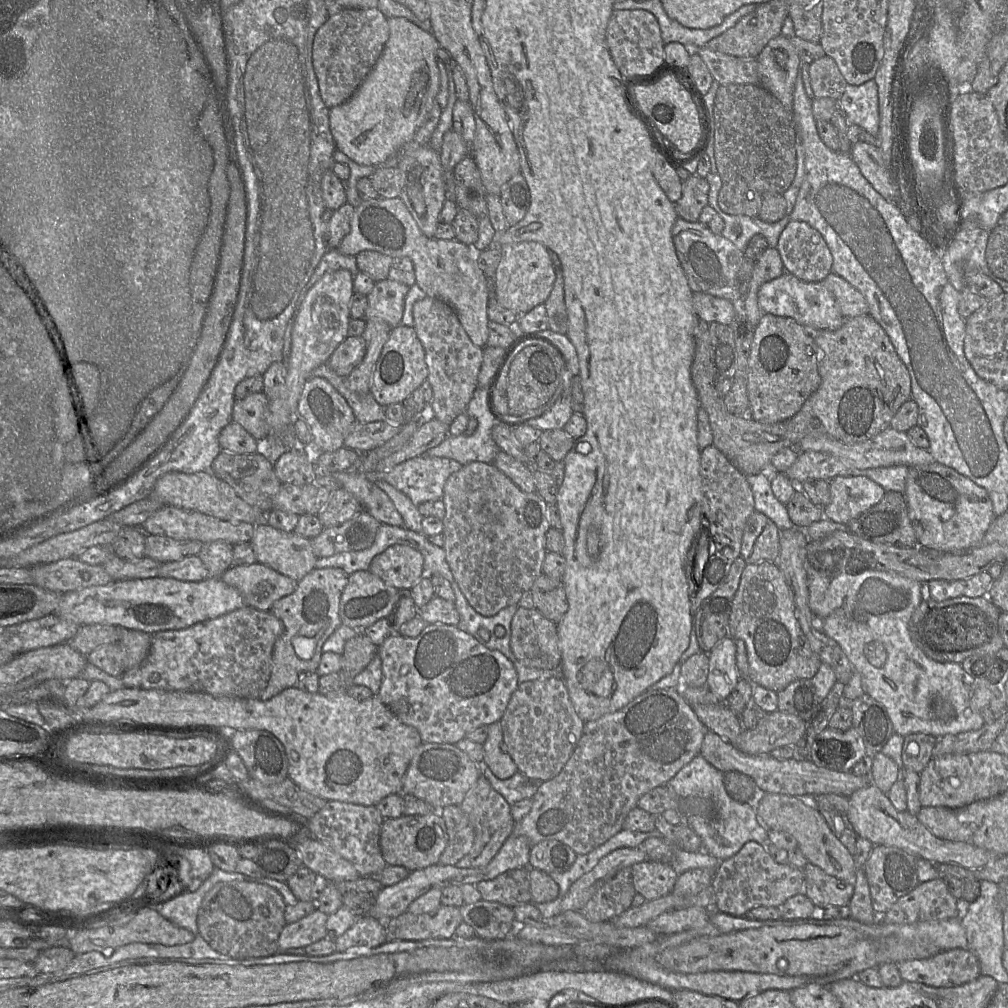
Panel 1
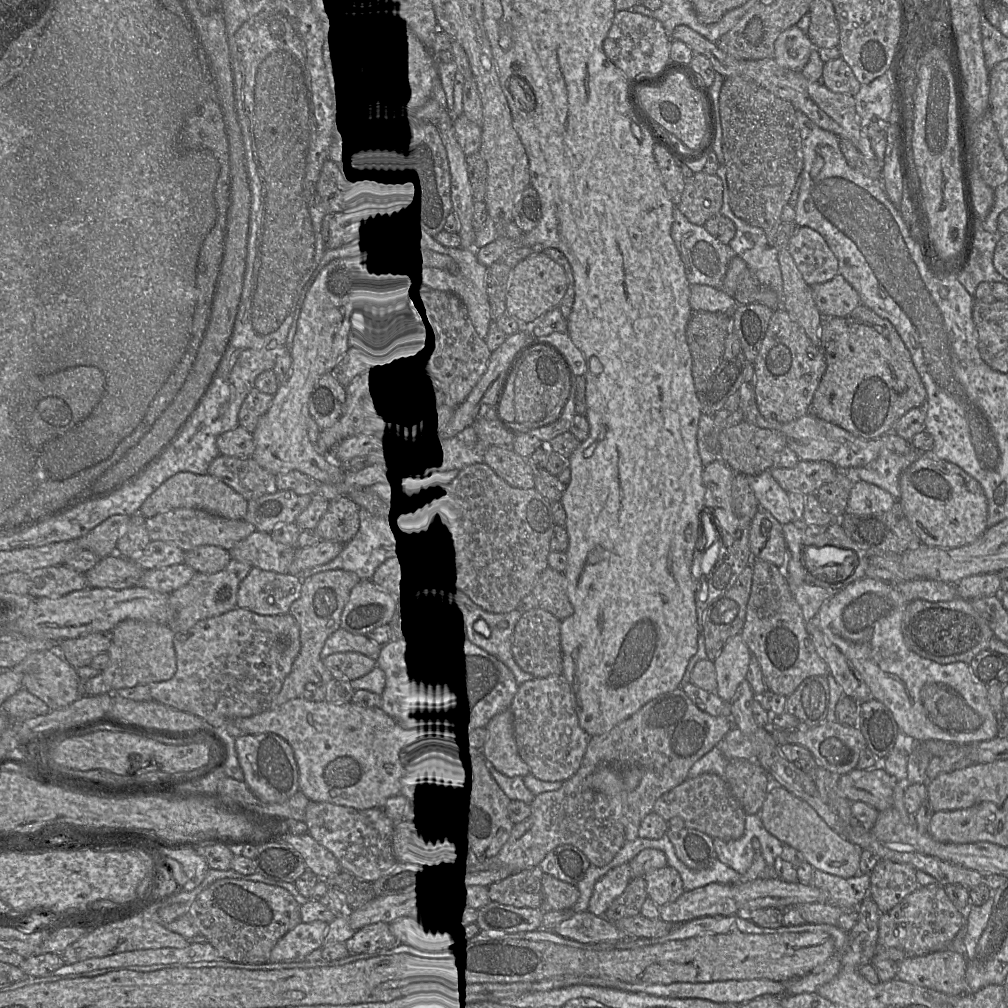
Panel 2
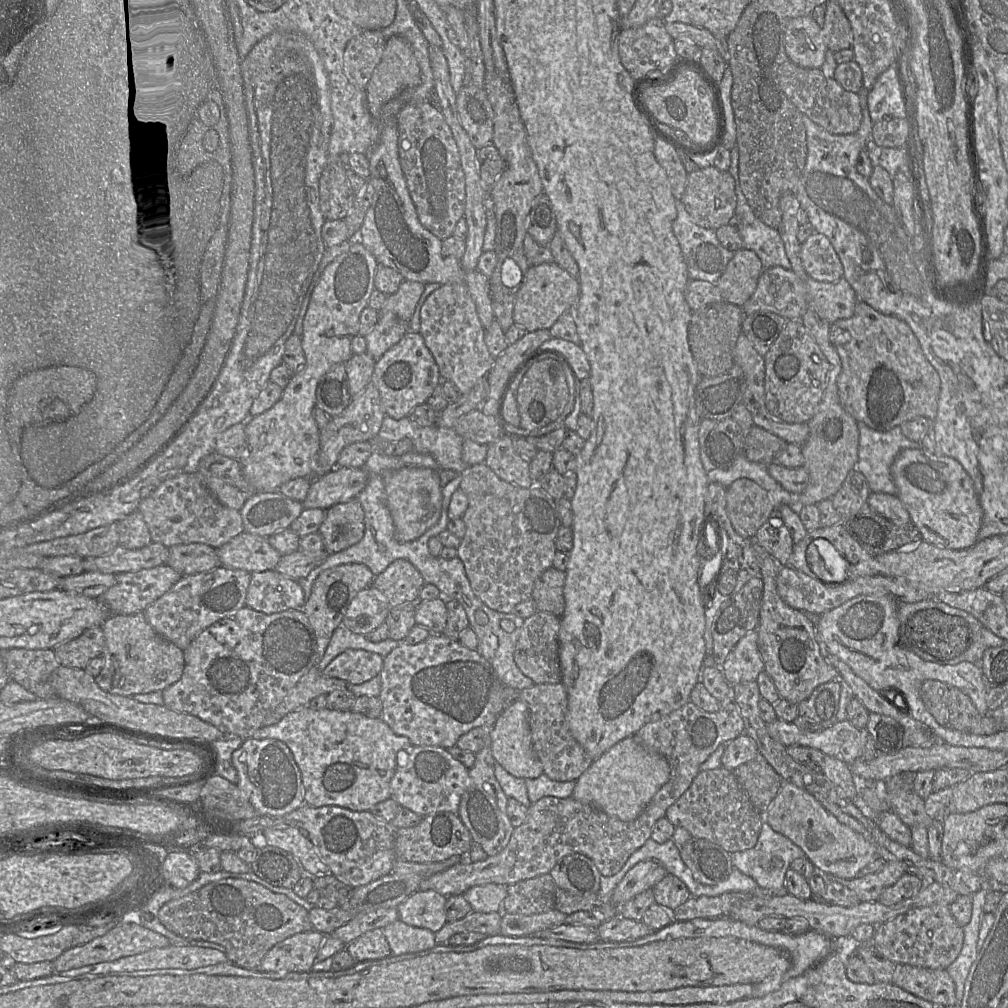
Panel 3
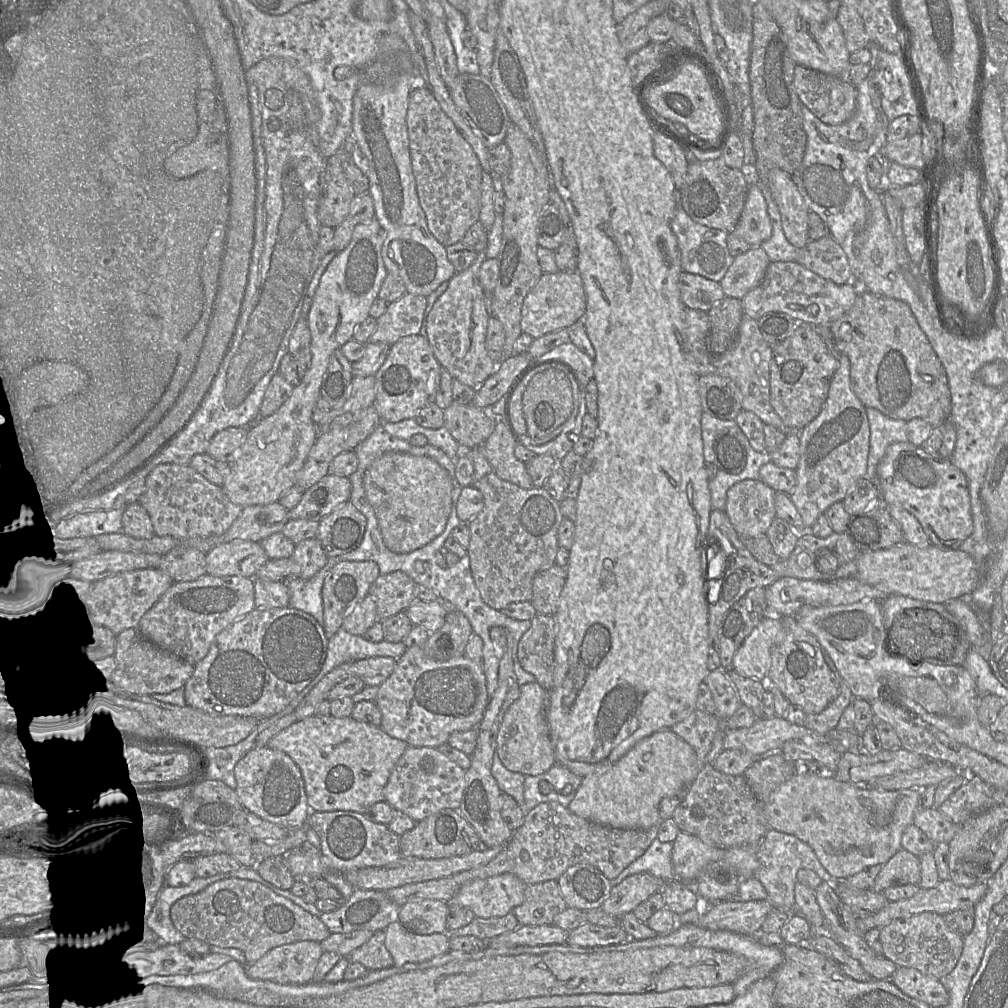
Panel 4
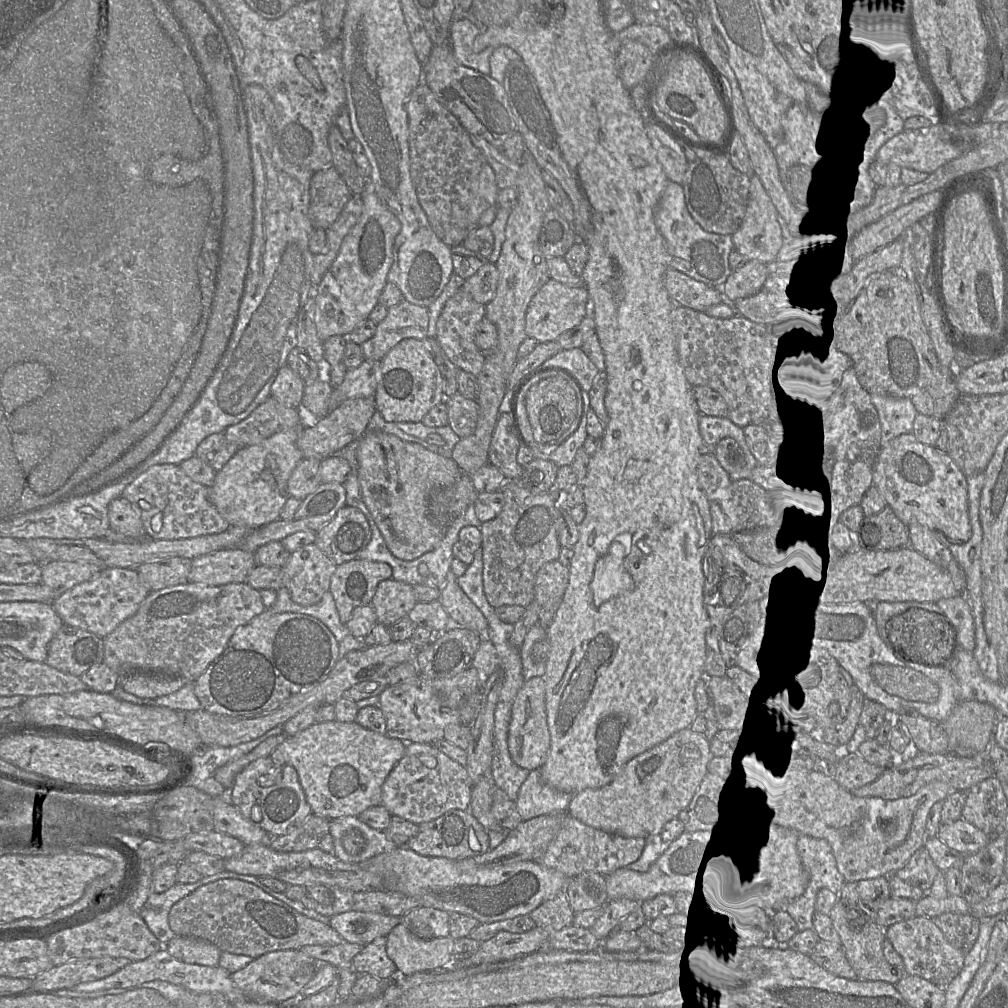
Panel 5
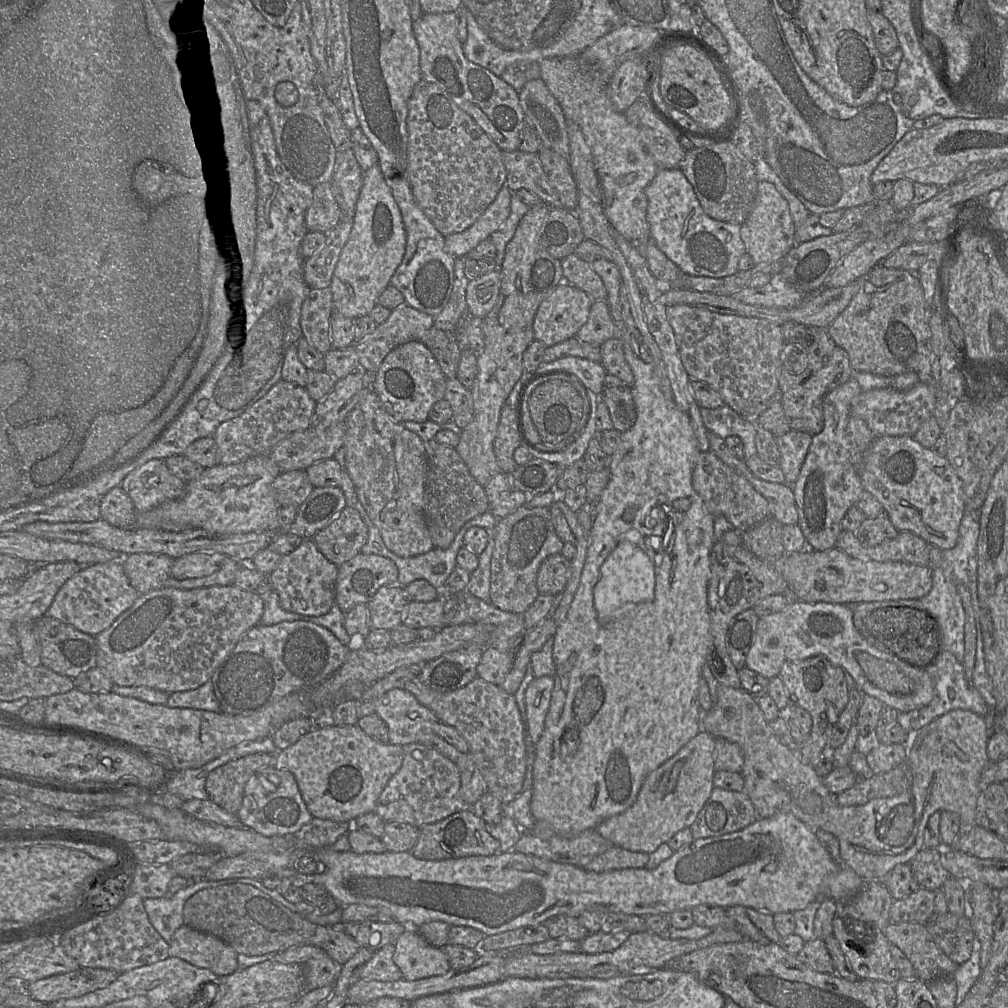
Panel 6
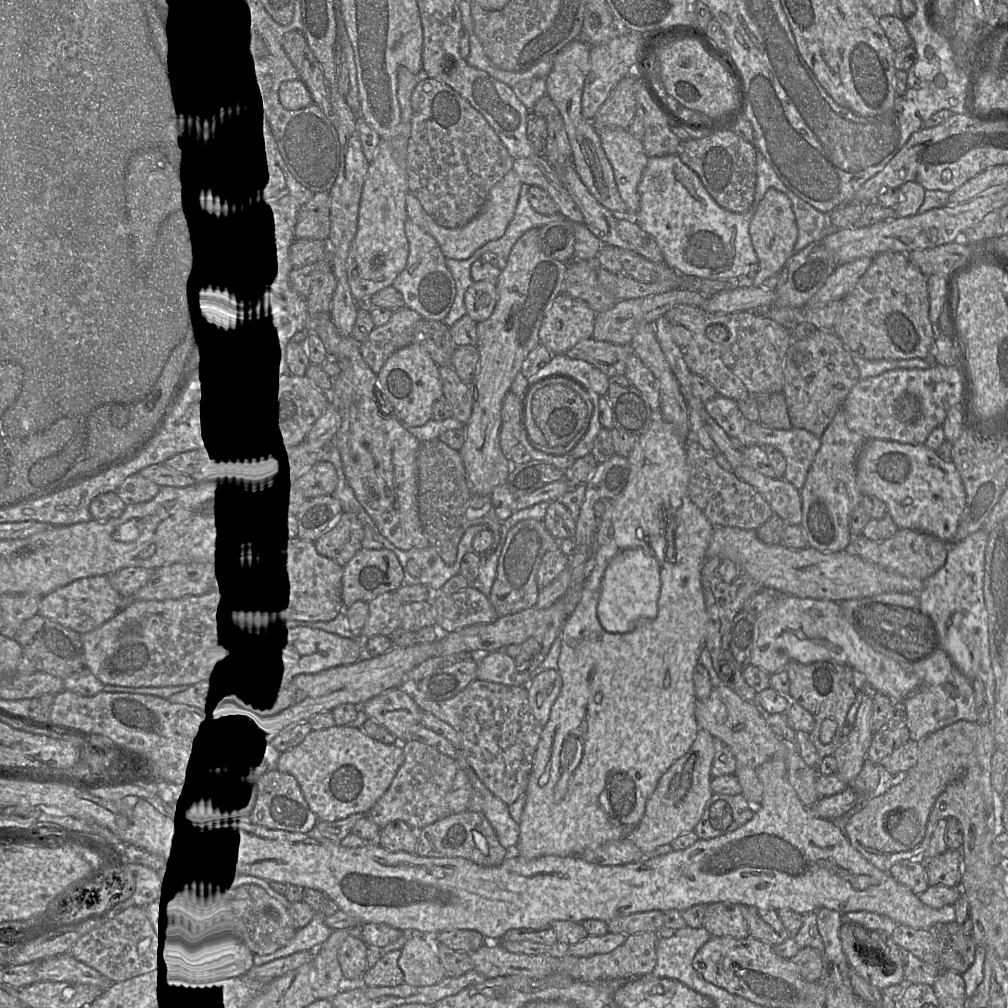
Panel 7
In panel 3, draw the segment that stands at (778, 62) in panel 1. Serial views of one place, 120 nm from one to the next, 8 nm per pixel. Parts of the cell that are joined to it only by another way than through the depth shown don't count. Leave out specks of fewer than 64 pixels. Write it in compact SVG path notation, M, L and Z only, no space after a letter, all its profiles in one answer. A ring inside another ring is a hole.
M811 15L793 18L788 22L785 51L789 61L802 68L821 68L828 48L822 38L822 28Z

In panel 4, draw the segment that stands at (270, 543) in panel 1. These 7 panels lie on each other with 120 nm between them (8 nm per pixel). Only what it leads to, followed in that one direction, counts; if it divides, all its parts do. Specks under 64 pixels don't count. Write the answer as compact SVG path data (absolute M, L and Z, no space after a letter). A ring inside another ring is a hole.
M233 540L221 544L206 554L206 573L215 577L243 576L256 577L259 569L269 561L260 542Z

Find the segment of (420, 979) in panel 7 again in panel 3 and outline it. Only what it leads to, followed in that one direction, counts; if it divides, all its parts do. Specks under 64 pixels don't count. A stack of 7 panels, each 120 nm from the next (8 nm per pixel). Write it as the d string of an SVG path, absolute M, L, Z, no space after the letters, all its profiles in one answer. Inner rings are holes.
M399 919L382 928L382 931L391 954L395 956L430 950L437 945L434 932L410 926Z

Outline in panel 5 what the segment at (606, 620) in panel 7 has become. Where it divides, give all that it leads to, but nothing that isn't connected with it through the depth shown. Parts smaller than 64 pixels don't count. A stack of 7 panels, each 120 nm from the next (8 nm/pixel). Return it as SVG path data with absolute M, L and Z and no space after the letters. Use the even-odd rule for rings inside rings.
M614 540L595 566L590 583L595 605L600 605L632 588L633 579L624 567L625 547Z

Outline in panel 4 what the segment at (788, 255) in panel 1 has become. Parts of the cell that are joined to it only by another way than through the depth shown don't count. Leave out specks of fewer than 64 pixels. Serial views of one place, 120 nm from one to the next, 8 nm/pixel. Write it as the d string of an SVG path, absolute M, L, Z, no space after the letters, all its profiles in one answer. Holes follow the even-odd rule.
M831 236L810 241L802 248L801 258L797 263L837 285L852 281L847 255Z

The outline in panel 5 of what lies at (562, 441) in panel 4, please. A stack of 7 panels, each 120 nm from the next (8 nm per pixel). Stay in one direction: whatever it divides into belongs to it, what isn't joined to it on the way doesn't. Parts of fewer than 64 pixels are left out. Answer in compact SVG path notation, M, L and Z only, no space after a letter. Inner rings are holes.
M581 389L583 398L583 413L577 430L558 446L548 446L548 449L536 448L532 446L535 443L525 443L535 452L543 453L544 460L553 461L558 467L571 465L574 457L584 441L588 437L586 424L587 414L591 409L589 394L586 390Z

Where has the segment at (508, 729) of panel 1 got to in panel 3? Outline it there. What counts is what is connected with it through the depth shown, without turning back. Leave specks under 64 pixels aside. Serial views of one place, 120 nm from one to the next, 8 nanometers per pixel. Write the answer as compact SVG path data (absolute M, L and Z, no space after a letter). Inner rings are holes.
M562 682L556 684L533 684L518 692L529 711L529 726L532 748L543 766L543 773L559 782L576 781L586 771L593 760L572 735L567 721L567 690Z

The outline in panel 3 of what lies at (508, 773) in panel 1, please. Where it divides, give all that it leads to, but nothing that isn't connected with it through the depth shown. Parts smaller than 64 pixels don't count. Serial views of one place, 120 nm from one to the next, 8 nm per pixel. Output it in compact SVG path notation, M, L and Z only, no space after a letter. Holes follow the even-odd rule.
M520 698L515 699L495 720L491 730L491 748L495 761L514 777L535 779L543 773L542 763L532 748L528 707Z

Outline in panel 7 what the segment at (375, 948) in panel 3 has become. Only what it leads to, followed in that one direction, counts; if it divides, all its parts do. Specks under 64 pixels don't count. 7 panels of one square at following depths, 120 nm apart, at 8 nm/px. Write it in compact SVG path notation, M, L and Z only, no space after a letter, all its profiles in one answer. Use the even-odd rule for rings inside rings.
M395 949L381 957L362 978L367 986L394 987L402 984L404 973L398 965L400 949Z

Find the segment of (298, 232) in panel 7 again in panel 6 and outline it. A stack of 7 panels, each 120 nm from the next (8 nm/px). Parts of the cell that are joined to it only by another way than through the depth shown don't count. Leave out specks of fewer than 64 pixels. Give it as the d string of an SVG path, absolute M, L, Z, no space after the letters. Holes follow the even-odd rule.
M324 182L313 187L312 197L312 203L305 214L306 227L308 231L329 231L342 220L331 183Z

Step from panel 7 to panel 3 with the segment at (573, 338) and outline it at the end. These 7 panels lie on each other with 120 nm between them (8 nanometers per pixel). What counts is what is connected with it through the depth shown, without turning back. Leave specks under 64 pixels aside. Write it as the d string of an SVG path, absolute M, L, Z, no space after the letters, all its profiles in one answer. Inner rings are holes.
M554 262L531 265L519 288L513 308L514 323L527 332L550 329L565 312L572 312L580 294L577 278Z

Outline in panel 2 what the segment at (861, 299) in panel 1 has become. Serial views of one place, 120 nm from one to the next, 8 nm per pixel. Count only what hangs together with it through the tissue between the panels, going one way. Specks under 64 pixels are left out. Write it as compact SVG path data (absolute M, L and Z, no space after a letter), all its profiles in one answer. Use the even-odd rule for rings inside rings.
M839 273L831 280L811 287L815 304L824 318L846 317L861 305L858 292Z

